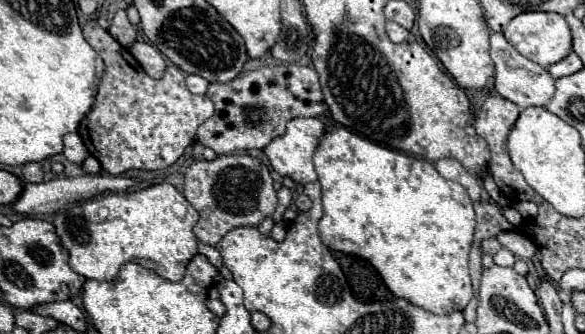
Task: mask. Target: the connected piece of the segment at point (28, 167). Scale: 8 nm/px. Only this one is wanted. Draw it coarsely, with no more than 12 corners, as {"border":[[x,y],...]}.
{"border":[[37,162],[23,166],[23,182],[43,182]]}

